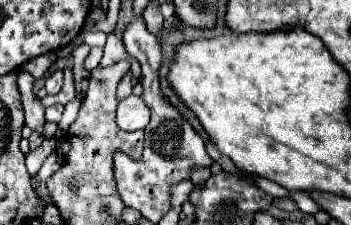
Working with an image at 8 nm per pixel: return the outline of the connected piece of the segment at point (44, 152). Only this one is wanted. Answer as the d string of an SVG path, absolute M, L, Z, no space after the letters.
M43 140L41 148L29 152L29 154L27 154L27 170L29 170L29 174L35 176L37 170L39 170L39 168L43 166L43 162L47 160L47 156L53 154L53 152L55 152L55 144L51 146L51 140Z

